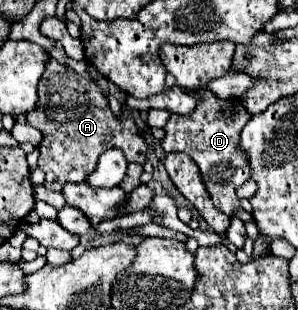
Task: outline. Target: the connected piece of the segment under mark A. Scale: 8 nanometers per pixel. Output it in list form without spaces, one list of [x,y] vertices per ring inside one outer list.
[[[50,59],[38,85],[38,97],[38,107],[26,113],[26,119],[44,135],[38,147],[38,167],[46,173],[46,189],[62,191],[64,183],[84,181],[94,171],[98,157],[110,147],[122,149],[130,163],[144,165],[146,143],[140,137],[134,119],[126,115],[122,115],[122,119],[114,117],[108,107],[108,99],[104,99],[92,79],[86,79],[56,59]]]

